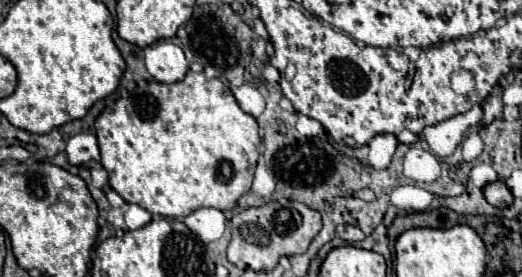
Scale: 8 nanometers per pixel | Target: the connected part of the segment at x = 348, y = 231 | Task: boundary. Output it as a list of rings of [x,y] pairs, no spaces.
[[[339,225],[337,227],[337,235],[341,239],[345,239],[347,243],[357,243],[357,241],[365,239],[365,233],[359,227],[355,227],[355,225]]]

